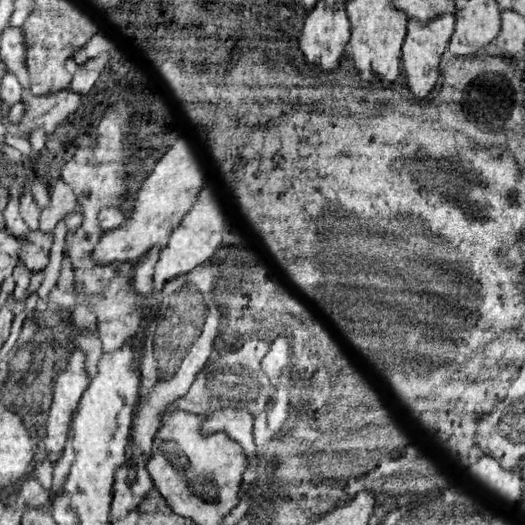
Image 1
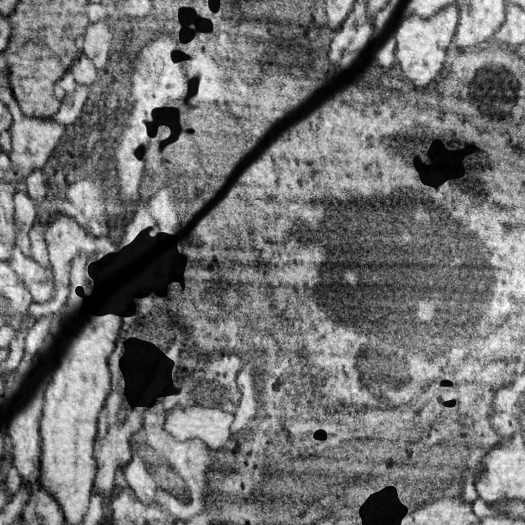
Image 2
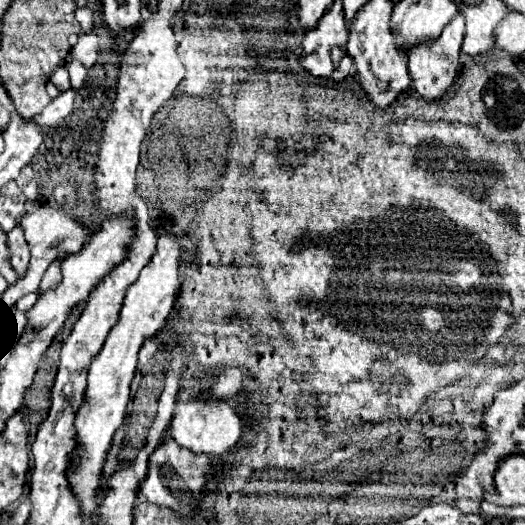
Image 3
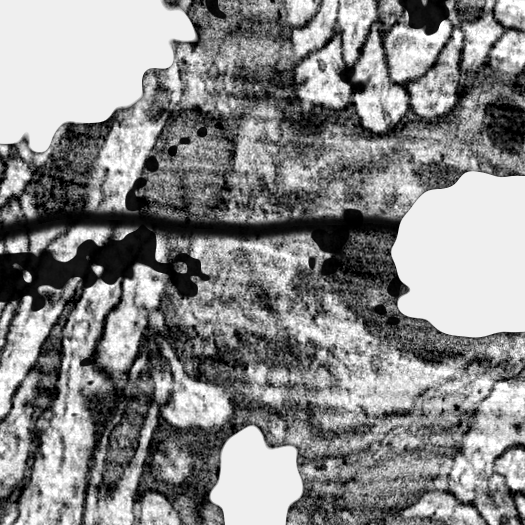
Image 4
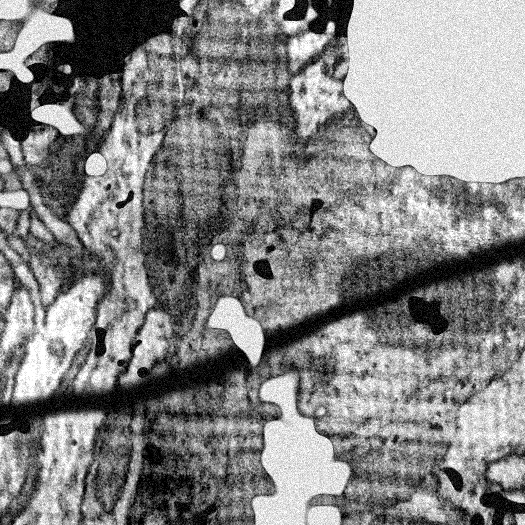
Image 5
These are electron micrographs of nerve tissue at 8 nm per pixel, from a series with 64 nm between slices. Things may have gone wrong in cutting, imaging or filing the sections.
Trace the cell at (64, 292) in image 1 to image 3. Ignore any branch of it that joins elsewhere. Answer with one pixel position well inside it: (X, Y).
(53, 276)

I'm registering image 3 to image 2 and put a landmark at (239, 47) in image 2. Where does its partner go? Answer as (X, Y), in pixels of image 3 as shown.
(226, 36)

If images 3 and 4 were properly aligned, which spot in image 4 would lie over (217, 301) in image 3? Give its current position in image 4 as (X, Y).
(216, 278)

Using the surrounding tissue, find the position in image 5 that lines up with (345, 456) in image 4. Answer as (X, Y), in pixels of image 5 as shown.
(339, 439)

